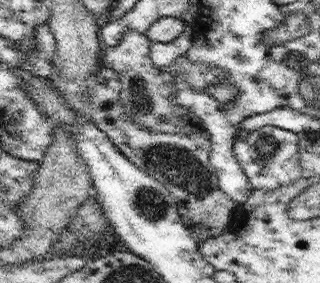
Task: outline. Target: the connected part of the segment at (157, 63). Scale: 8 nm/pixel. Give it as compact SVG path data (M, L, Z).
M186 24L180 36L172 42L156 42L152 40L149 46L149 57L156 68L171 65L180 55L192 46L192 35L195 32L194 25Z

